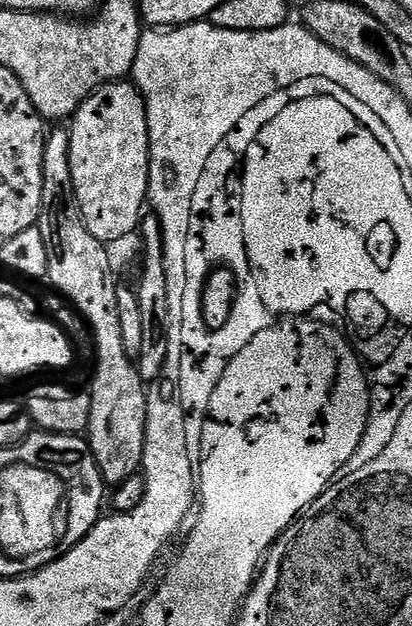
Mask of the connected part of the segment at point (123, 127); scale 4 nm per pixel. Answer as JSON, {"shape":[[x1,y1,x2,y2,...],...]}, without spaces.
{"shape":[[130,81,105,83,99,91,92,92,82,102,68,130,72,181,76,185,76,197,80,201,84,225,88,225,88,233,107,245,128,238,133,231,135,234,144,218,150,194,150,129,142,94]]}

